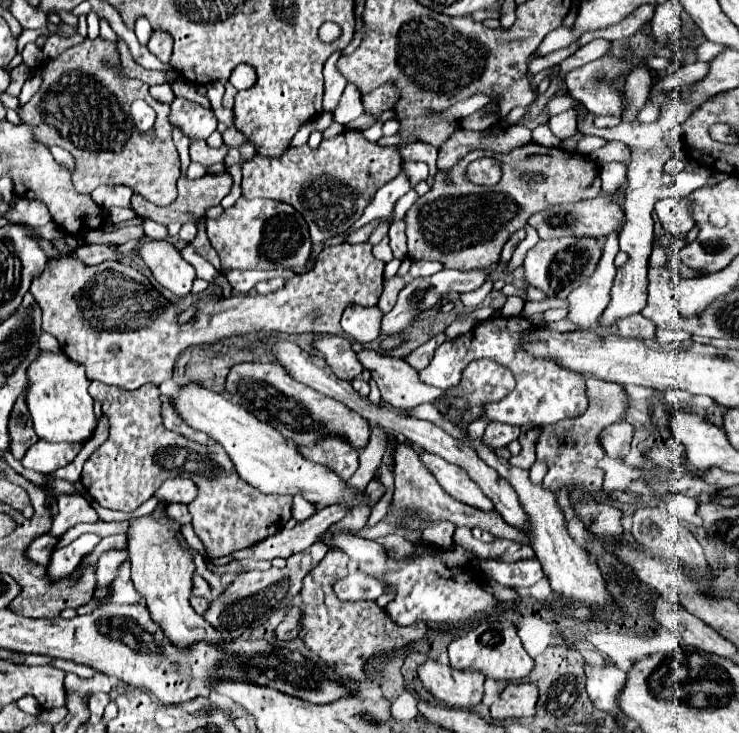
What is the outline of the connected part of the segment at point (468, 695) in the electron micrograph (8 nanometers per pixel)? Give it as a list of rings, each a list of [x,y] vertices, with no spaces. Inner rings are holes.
[[[427,659],[417,669],[423,687],[441,703],[453,707],[475,707],[483,697],[483,675],[479,671],[457,671]]]

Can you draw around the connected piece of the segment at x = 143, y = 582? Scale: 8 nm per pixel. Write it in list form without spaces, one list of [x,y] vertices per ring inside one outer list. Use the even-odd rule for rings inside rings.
[[[159,501],[157,509],[151,515],[135,519],[131,523],[131,527],[127,529],[131,579],[135,583],[135,589],[147,599],[147,609],[151,611],[151,617],[157,619],[157,623],[163,627],[165,635],[177,647],[189,647],[191,643],[197,643],[197,641],[219,643],[219,641],[223,641],[223,635],[219,631],[215,631],[189,605],[191,587],[193,587],[191,579],[193,579],[193,571],[195,571],[193,551],[179,545],[177,535],[179,535],[181,525],[165,513],[165,507],[167,507],[167,503]]]

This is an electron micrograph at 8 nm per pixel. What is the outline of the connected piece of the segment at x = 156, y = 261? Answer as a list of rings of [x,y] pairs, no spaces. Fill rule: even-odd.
[[[145,241],[139,255],[151,269],[159,285],[169,289],[175,297],[191,293],[195,281],[195,269],[181,259],[179,251],[167,241]]]

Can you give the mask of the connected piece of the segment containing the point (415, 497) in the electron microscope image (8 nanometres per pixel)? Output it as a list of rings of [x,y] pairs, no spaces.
[[[397,443],[395,445],[395,493],[393,493],[393,501],[391,501],[391,509],[387,513],[387,521],[389,523],[399,523],[405,519],[407,515],[407,509],[415,509],[415,511],[421,511],[423,515],[427,515],[431,521],[451,521],[453,525],[461,527],[481,527],[485,531],[489,531],[491,535],[495,537],[501,537],[501,539],[511,539],[511,541],[519,541],[519,543],[525,543],[525,535],[517,529],[517,527],[511,527],[509,523],[505,523],[501,519],[501,515],[497,515],[495,511],[479,511],[479,509],[473,509],[473,507],[467,507],[465,503],[457,503],[451,499],[449,493],[443,491],[443,487],[437,483],[437,479],[429,473],[429,469],[421,463],[419,459],[419,453],[409,447],[409,445],[403,445],[403,443]]]

